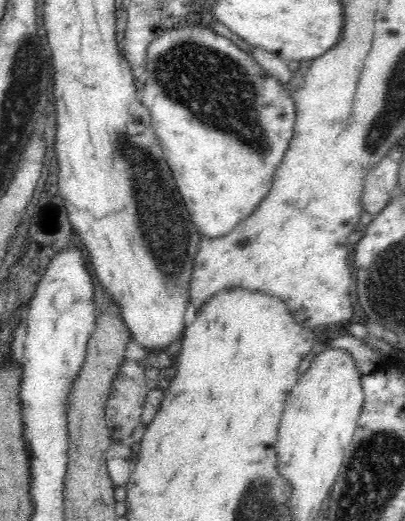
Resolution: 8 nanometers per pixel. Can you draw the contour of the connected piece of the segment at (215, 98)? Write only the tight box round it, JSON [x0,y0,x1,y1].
[140,21,296,237]

